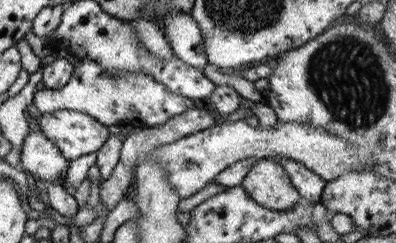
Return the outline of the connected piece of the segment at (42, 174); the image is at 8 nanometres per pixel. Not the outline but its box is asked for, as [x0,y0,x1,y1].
[20,107,68,184]

